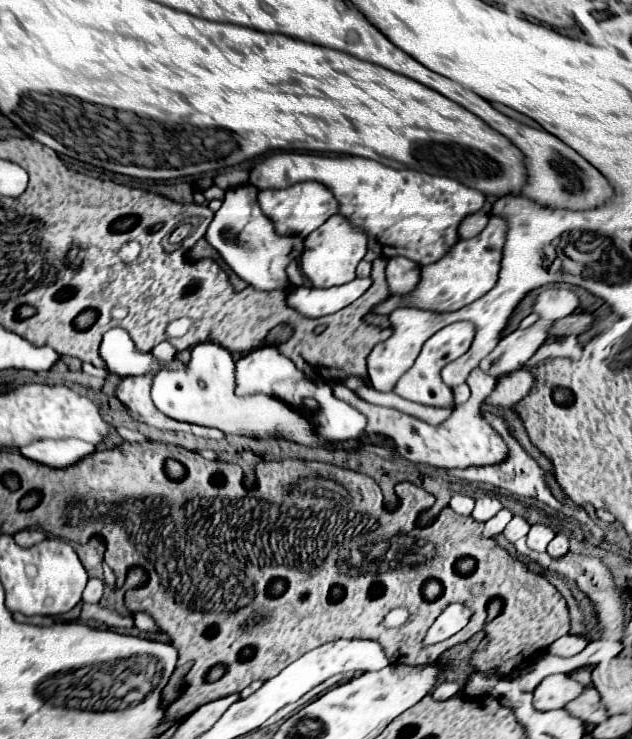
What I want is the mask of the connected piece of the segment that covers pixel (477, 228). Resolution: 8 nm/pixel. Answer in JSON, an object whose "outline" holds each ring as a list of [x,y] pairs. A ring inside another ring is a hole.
{"outline":[[[478,210],[470,216],[466,216],[466,220],[462,220],[462,226],[458,226],[458,236],[460,238],[474,238],[476,234],[480,234],[484,230],[488,222],[488,214],[484,210]]]}

